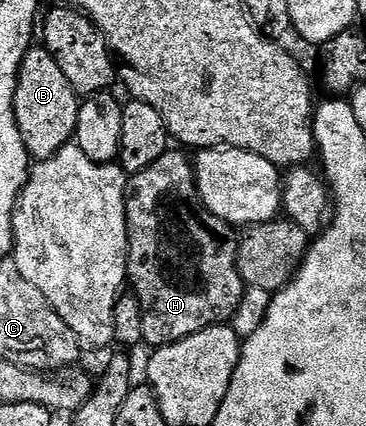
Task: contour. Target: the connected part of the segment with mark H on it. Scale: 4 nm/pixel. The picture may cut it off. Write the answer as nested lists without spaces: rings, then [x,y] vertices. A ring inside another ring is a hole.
[[[173,148],[155,164],[143,168],[139,173],[128,179],[125,188],[125,215],[129,225],[129,273],[128,285],[133,285],[132,293],[141,303],[141,337],[144,345],[149,348],[169,346],[180,338],[191,336],[195,332],[205,330],[209,326],[216,326],[232,319],[241,297],[246,292],[246,285],[237,270],[236,241],[229,239],[231,227],[222,218],[216,218],[208,213],[205,222],[173,222],[173,226],[161,226],[157,230],[157,222],[165,222],[161,218],[161,202],[173,210],[173,202],[181,202],[181,198],[188,198],[193,202],[195,198],[195,179],[193,176],[193,162],[180,149]],[[157,234],[165,238],[165,234],[189,234],[189,242],[157,242]]]

